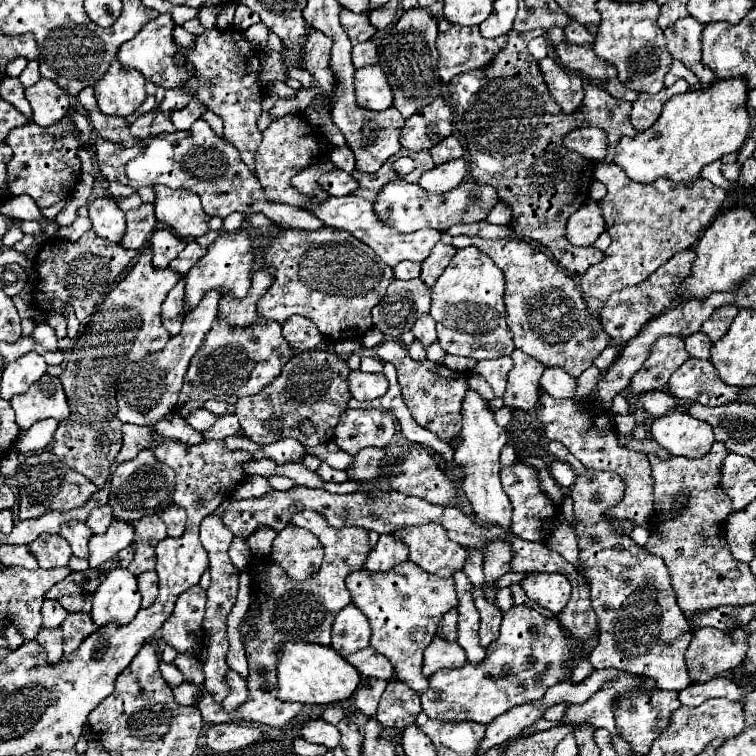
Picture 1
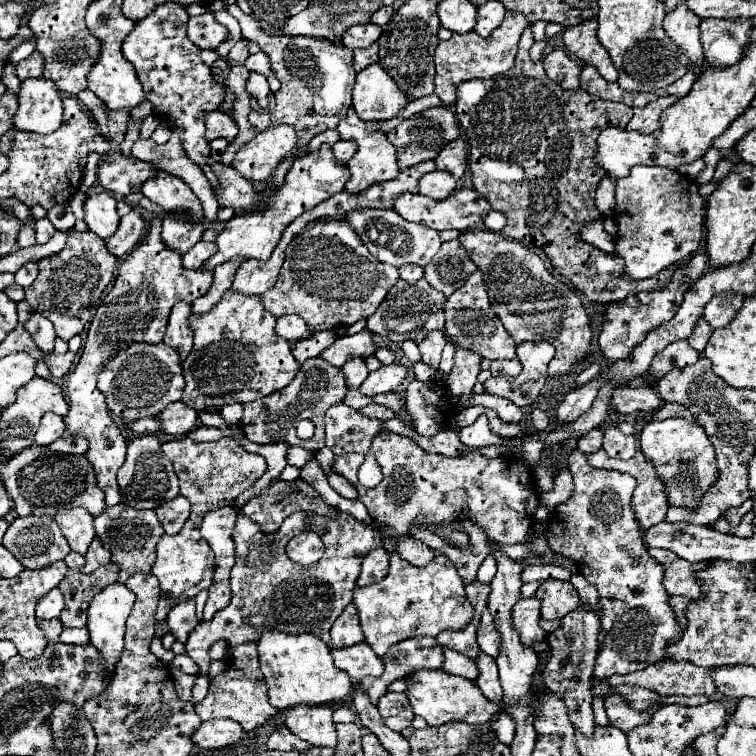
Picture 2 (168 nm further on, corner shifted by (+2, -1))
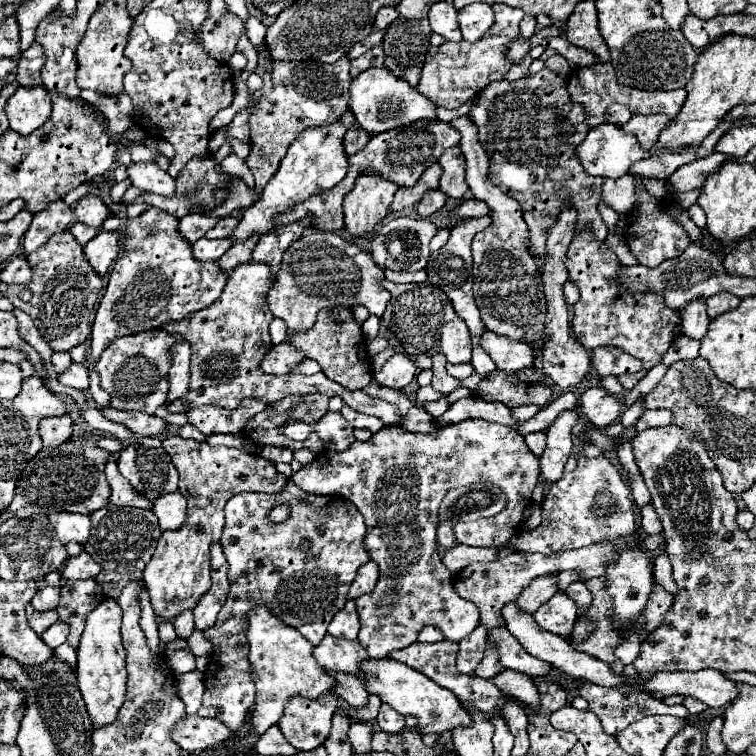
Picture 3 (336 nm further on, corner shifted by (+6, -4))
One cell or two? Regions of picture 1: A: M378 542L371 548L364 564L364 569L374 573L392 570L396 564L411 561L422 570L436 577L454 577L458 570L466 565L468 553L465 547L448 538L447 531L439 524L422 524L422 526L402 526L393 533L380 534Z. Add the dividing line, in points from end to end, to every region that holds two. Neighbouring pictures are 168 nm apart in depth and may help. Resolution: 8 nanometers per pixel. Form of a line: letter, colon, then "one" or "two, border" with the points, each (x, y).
A: two, border (392, 533), (407, 548), (408, 560)

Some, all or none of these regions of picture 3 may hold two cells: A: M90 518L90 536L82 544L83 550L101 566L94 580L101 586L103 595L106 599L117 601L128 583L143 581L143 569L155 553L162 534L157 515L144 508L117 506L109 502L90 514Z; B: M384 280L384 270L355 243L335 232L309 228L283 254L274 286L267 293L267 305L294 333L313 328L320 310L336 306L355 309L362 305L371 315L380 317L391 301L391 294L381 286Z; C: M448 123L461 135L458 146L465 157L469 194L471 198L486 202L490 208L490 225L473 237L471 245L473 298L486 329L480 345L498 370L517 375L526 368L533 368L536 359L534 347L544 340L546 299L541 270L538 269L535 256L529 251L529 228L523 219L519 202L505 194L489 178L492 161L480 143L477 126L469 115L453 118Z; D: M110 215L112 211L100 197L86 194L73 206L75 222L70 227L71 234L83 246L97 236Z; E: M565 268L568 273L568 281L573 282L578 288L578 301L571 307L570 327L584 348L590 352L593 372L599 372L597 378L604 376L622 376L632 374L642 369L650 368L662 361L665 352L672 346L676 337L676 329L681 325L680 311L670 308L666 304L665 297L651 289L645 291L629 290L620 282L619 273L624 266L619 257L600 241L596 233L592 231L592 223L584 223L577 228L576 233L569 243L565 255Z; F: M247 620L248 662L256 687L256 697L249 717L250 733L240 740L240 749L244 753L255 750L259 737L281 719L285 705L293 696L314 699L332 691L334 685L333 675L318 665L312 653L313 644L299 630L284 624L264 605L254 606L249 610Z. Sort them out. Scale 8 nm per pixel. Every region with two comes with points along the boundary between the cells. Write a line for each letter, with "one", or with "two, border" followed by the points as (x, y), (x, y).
A: one
B: one
C: two, border (486, 331), (490, 330), (497, 334), (508, 335), (515, 340), (535, 344)
D: two, border (75, 220), (80, 220), (92, 227), (101, 228)
E: two, border (591, 351), (601, 345), (612, 345), (636, 357), (641, 362), (643, 368)
F: one

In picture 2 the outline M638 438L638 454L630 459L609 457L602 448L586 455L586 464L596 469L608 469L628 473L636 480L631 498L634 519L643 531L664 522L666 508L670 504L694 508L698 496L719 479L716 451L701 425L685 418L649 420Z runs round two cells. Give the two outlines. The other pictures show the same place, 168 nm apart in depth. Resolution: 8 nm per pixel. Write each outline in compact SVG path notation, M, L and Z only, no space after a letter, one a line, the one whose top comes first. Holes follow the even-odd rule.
M685 418L649 420L637 438L640 451L655 465L658 478L665 484L668 503L694 508L698 496L719 479L714 445L696 422Z
M602 448L599 449L599 451L595 451L595 453L586 455L586 464L596 469L622 471L622 473L628 473L635 478L636 486L631 498L631 506L634 512L634 519L637 521L638 527L643 531L650 529L650 527L657 525L657 523L664 522L666 508L670 505L670 503L668 503L667 494L665 494L665 484L663 484L661 478L658 478L655 465L645 457L645 454L642 454L640 449L635 456L623 460L609 457L607 452Z

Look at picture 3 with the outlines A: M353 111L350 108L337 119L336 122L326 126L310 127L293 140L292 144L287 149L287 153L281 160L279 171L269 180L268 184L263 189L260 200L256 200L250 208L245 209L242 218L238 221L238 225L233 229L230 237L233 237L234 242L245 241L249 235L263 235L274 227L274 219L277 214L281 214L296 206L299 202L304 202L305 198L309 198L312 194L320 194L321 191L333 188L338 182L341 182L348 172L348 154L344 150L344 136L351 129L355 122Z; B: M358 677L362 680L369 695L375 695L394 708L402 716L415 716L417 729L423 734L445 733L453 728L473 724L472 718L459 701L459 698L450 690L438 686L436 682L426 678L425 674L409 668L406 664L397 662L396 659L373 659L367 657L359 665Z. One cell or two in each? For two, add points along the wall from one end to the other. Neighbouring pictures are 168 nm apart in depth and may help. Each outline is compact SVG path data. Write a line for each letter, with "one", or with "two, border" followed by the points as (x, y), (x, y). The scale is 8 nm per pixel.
A: one
B: one

